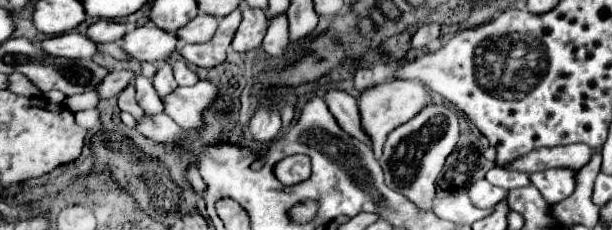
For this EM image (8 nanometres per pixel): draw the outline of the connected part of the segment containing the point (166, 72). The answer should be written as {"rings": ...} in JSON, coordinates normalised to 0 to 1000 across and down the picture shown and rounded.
{"rings":[[[266,283],[257,309],[257,326],[250,343],[250,370],[253,370],[253,387],[257,387],[257,404],[260,404],[263,430],[273,422],[273,404],[279,404],[279,396],[289,387],[289,352],[283,343],[283,317],[279,317],[279,291],[276,283]]]}

